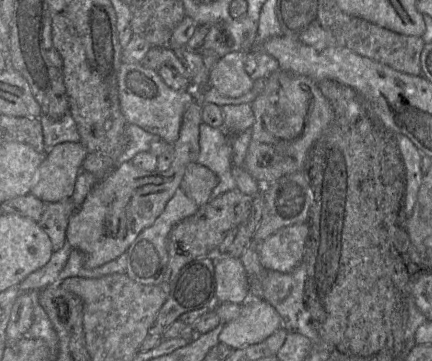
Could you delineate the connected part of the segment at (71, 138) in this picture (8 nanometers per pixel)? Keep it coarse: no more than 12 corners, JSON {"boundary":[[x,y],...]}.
{"boundary":[[70,112],[60,119],[44,114],[46,152],[64,142],[80,142]]}

